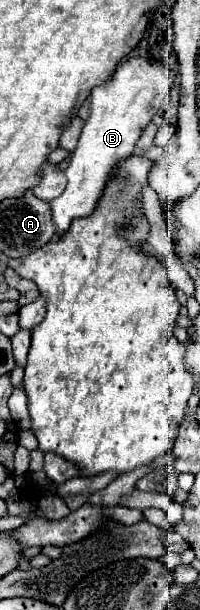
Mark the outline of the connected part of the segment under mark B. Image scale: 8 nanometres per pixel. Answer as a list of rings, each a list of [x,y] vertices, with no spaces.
[[[133,57],[125,63],[119,63],[113,77],[91,91],[91,113],[85,119],[81,137],[75,151],[71,151],[69,165],[65,169],[67,187],[59,197],[49,201],[55,223],[55,239],[69,231],[73,219],[87,217],[97,209],[115,165],[133,155],[143,129],[167,101],[173,81],[175,73],[171,73],[163,63]]]

